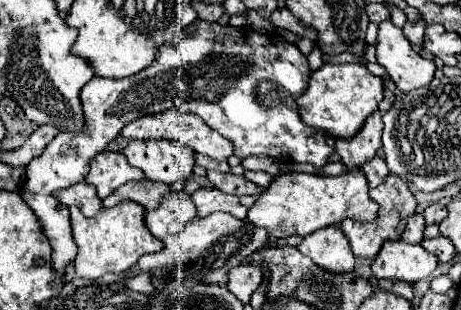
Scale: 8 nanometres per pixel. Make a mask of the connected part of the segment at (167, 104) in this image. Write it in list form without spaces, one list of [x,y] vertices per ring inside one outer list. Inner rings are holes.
[[[197,19],[187,29],[187,35],[177,37],[163,45],[155,57],[155,61],[143,69],[143,73],[135,73],[135,77],[121,77],[121,79],[103,79],[93,77],[81,89],[81,105],[85,113],[85,129],[81,133],[59,133],[39,155],[27,165],[25,171],[25,185],[21,189],[21,197],[39,217],[43,235],[49,239],[53,247],[53,269],[61,277],[65,277],[67,267],[75,261],[79,253],[69,221],[69,207],[55,199],[55,191],[67,189],[85,179],[89,161],[95,153],[107,149],[107,145],[121,133],[121,129],[143,115],[161,113],[167,109],[181,109],[199,115],[209,127],[219,131],[225,139],[229,139],[235,147],[235,155],[245,159],[247,155],[269,155],[279,163],[311,163],[315,167],[323,167],[329,161],[329,155],[335,151],[335,139],[329,139],[321,131],[307,127],[297,111],[297,97],[303,95],[307,89],[307,81],[311,75],[307,57],[297,49],[297,45],[283,41],[277,33],[263,35],[251,31],[249,27],[221,27],[219,23],[207,23]]]

